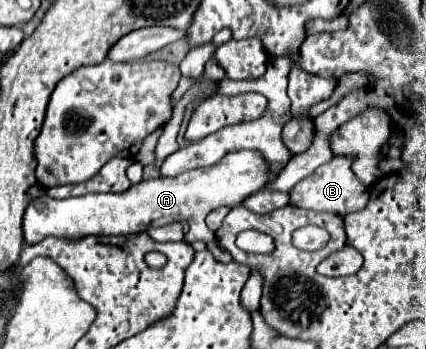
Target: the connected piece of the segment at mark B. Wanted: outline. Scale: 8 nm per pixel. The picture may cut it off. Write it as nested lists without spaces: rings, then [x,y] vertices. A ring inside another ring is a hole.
[[[333,156],[327,164],[319,166],[313,176],[307,176],[305,182],[299,182],[293,188],[293,204],[299,208],[315,210],[315,212],[331,212],[339,216],[347,216],[359,212],[367,204],[367,196],[359,196],[359,180],[351,170],[351,156]]]

